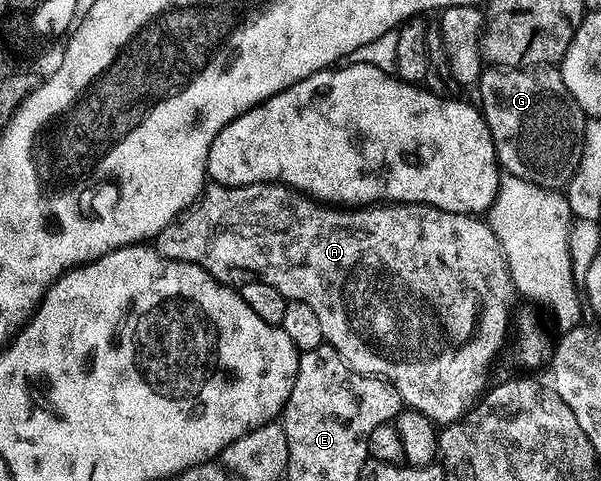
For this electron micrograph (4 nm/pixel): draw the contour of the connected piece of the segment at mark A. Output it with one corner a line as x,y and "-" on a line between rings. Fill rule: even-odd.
255,182
249,186
217,186
209,185
192,205
181,214
154,239
154,249
163,258
198,264
206,272
221,280
227,279
231,270
245,270
245,275
255,276
259,281
278,288
282,296
293,302
310,304
314,308
318,320
322,324
322,332
326,335
327,345
333,346
342,356
342,360
359,374
375,374
377,378
386,378
400,394
400,401
405,407
422,412
437,424
459,422
470,407
485,393
488,382
488,365
496,358
496,353
504,346
504,337
510,334
510,318
508,309
514,299
512,277
504,259
502,248
488,227
487,221
470,214
455,214
439,210
433,206
405,202
403,204
373,204
363,208
337,208
332,204
321,204
307,194
302,194
290,186
278,182

